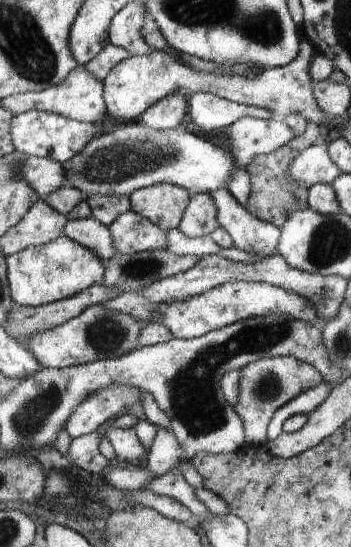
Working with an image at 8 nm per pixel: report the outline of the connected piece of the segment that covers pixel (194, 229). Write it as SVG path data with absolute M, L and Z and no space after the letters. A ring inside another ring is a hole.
M210 193L192 195L179 230L189 238L203 238L211 236L219 225L217 204Z

